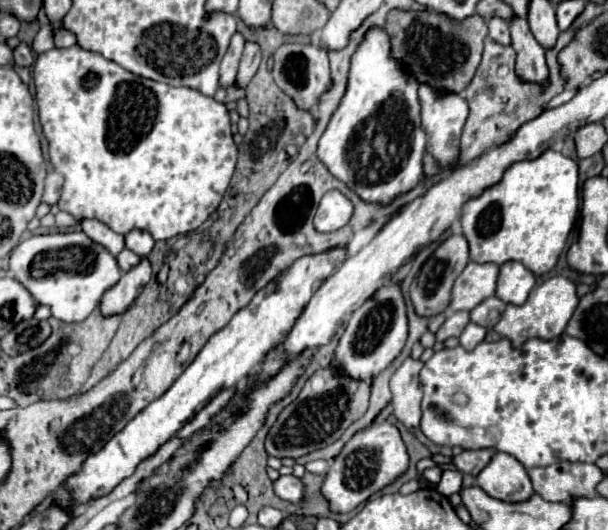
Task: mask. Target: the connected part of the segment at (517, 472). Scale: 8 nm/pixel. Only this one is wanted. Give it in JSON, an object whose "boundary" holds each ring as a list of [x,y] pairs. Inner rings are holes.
{"boundary":[[[496,453],[492,463],[488,463],[488,467],[476,477],[476,483],[490,497],[508,503],[522,503],[534,495],[528,471],[508,453]]]}

